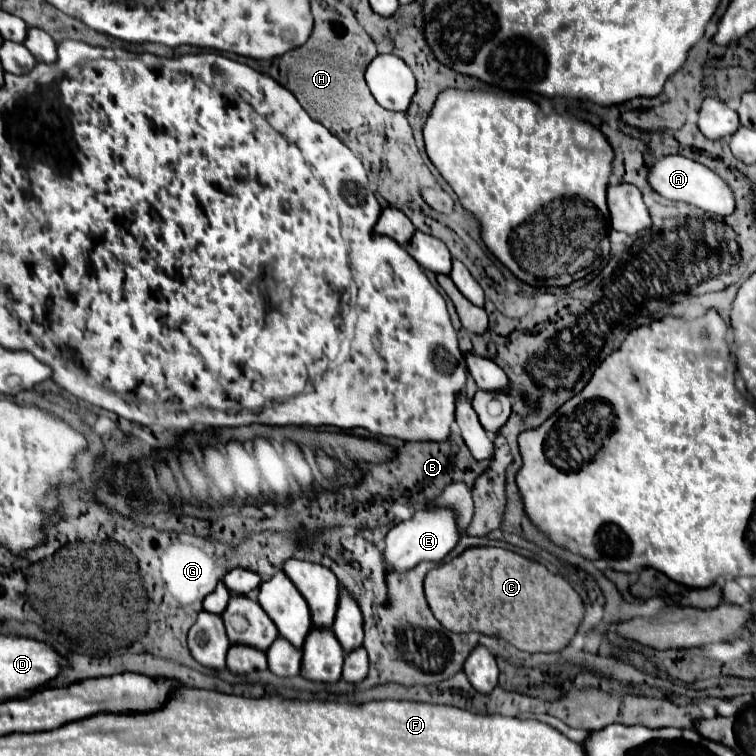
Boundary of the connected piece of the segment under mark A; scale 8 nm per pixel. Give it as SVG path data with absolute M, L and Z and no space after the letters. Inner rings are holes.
M663 156L649 170L649 184L667 200L681 200L705 210L711 216L729 216L735 212L735 196L729 184L717 176L711 168L685 158L685 156Z

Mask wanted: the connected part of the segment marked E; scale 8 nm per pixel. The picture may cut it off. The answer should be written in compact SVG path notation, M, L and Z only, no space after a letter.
M429 508L429 510L415 512L415 516L411 520L399 522L385 536L385 542L383 542L383 548L381 548L385 570L395 572L395 574L405 574L421 562L441 562L449 554L449 550L457 544L459 536L461 534L457 530L455 516L453 516L451 510Z

